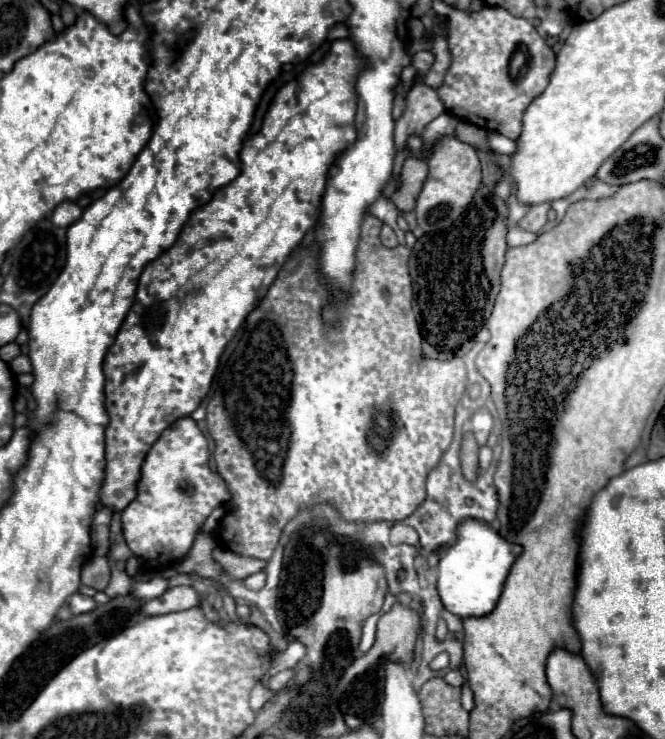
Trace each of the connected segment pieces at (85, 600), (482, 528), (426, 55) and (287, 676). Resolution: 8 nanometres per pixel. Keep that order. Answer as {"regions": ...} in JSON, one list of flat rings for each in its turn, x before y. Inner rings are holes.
{"regions":[[[76,592,76,594,68,600,68,606,70,606,72,614,88,614,88,612,92,612,98,604,96,604,94,598,90,598,90,596,82,596,82,594]],[[472,518,464,520,458,526,456,544,452,544,438,562,438,594,444,608,462,620,490,614,502,594,508,570,520,552,520,546,504,540,494,528]],[[414,52,412,54,412,66,418,70,418,74,426,74,426,70,432,66,434,56,430,52]],[[288,668,288,670,282,670,282,672,278,672,278,674,274,674,272,678,270,678,270,682,268,682,268,686,274,690,274,692,278,692,278,690,282,690,292,678,296,676,296,668]]]}

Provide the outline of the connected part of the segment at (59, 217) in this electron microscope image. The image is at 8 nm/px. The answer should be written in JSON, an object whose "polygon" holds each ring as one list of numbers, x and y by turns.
{"polygon":[[62,202,62,204,58,204,56,210,52,212,52,218,50,218,50,220,52,220,56,226,68,228,68,226,74,224,80,216,82,216,82,210,80,210,78,204,74,204,74,202]]}

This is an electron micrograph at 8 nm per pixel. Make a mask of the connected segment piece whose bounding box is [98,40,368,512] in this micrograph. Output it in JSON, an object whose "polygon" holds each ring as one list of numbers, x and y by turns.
{"polygon":[[334,40,332,42,332,48,330,48,330,54,320,60,318,64,312,64,308,66,296,80,288,82,286,86,282,86,264,120,262,120,262,128,256,136,248,138,244,142,244,148,240,152,240,162,242,162,242,170,238,174,238,178,234,178,228,186,222,186,214,192,212,200,208,204,204,204,202,208,198,208,188,224,182,228,178,240,174,242,172,248,168,248,166,252,162,252,156,260,152,260,142,276,140,276,140,282,138,282,138,292,136,292,136,300,130,308,130,312,126,314,120,330,118,330,118,336,116,336,116,342,108,348,108,354,104,358,104,376,106,376,106,386,104,386,104,394,106,394,106,412,110,416,110,424,106,428,106,468,104,468,104,482,102,482,102,488,100,488,100,494,98,494,98,508,112,508,116,512,122,512,136,496,136,482,140,478,140,466,144,462,144,456,148,454,148,450,152,448,152,444,160,438,160,434,170,426,174,424,178,418,186,418,190,416,198,406,200,402,204,400,204,396,208,394,210,390,210,384,212,384,212,378,216,374,216,368,218,368,218,360,226,348,226,344,234,338,234,334,238,332,238,328,244,324,246,316,262,302,262,298,266,296,268,288,272,286,272,282,276,280,280,268,284,266,284,262,288,260,288,256,292,254,292,250,300,244,302,236,314,226,314,222,318,220,318,206,320,206,320,196,324,194,324,186,326,186,326,176,328,176,328,170,330,166,334,164,336,156,340,152,344,152,350,144,356,142,356,80,360,76,360,72,368,66,368,58,360,56,354,42,352,40]]}

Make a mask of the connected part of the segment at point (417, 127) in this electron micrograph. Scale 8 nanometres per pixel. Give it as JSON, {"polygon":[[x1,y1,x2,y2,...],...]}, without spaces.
{"polygon":[[416,80,416,84,410,88,406,102,408,102,406,110,402,118,396,120,396,130,394,130,394,144,398,152,406,148,408,136,420,136,434,118,446,112,442,100,438,98,438,92,422,84,420,80]]}

